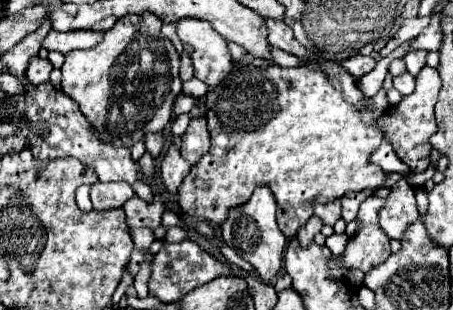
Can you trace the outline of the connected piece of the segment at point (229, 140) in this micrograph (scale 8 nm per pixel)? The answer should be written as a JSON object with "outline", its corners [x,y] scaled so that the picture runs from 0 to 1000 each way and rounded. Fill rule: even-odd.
{"outline":[[[536,213],[536,219],[523,219],[483,277],[461,284],[461,297],[457,297],[457,316],[453,316],[453,374],[457,374],[461,432],[466,432],[466,477],[461,477],[457,497],[448,497],[448,510],[435,523],[435,535],[422,542],[422,555],[413,561],[413,574],[400,587],[400,600],[391,613],[400,684],[413,690],[413,697],[430,697],[439,710],[457,710],[466,723],[488,729],[501,710],[510,671],[536,665],[554,639],[554,626],[558,626],[558,613],[567,600],[589,600],[603,619],[607,652],[611,652],[611,729],[616,729],[616,742],[634,768],[642,768],[691,697],[691,665],[700,652],[717,658],[717,652],[731,652],[740,639],[757,639],[770,619],[797,619],[797,613],[841,606],[854,561],[845,548],[832,548],[832,535],[819,535],[815,497],[819,497],[819,484],[828,484],[828,471],[837,471],[837,458],[845,452],[845,432],[832,413],[832,387],[823,387],[823,374],[819,374],[819,316],[806,316],[806,342],[810,342],[806,361],[792,361],[770,329],[757,329],[757,310],[731,277],[726,252],[709,226],[700,232],[700,226],[687,226],[678,213],[656,213],[656,219],[620,219],[620,213],[567,219],[567,213]]]}

